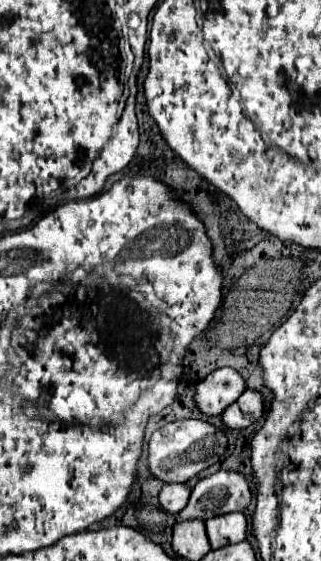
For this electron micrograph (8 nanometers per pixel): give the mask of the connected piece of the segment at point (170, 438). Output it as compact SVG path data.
M175 420L153 432L149 440L149 472L163 484L189 482L201 470L215 464L227 448L225 430L217 430L205 420Z

